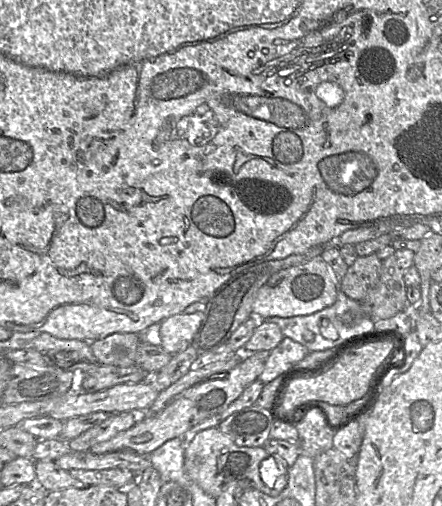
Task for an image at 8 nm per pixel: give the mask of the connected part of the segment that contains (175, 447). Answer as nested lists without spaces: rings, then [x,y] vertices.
[[[177,438],[150,454],[152,467],[159,472],[163,483],[173,481],[185,488],[192,484],[184,468],[185,449],[185,438]]]

